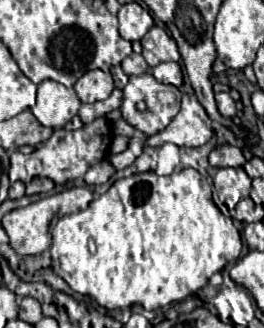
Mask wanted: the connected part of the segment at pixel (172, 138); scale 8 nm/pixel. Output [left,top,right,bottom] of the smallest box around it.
[148,94,212,146]

